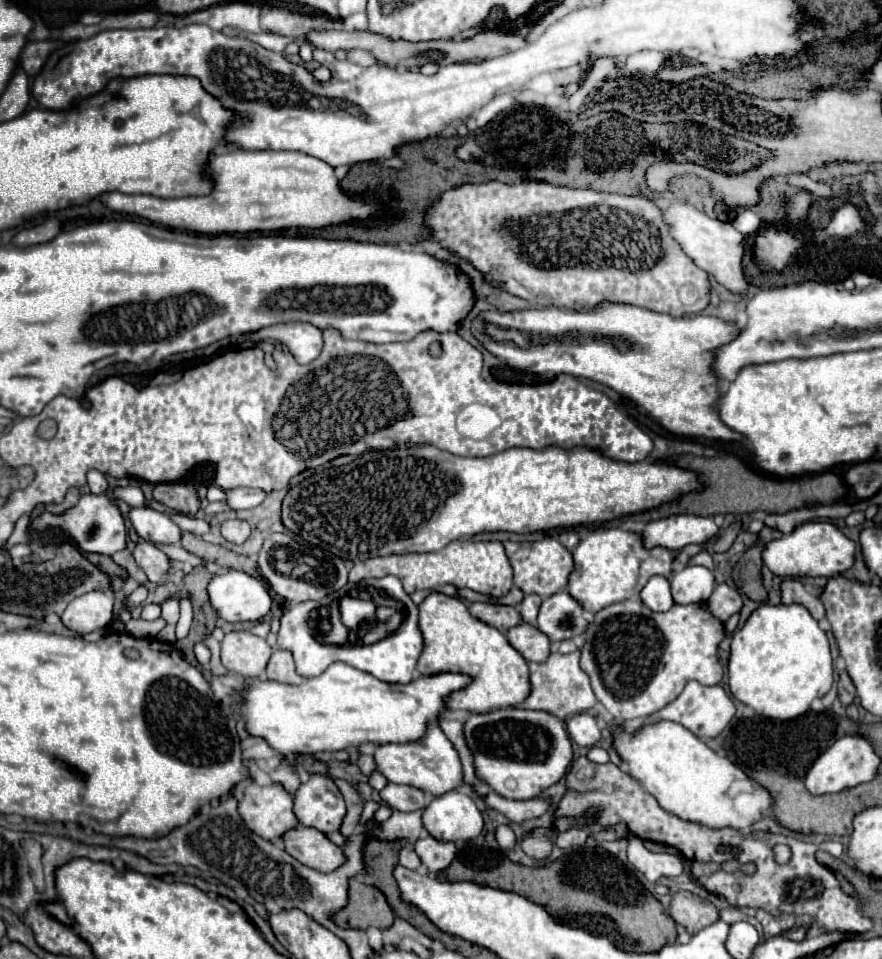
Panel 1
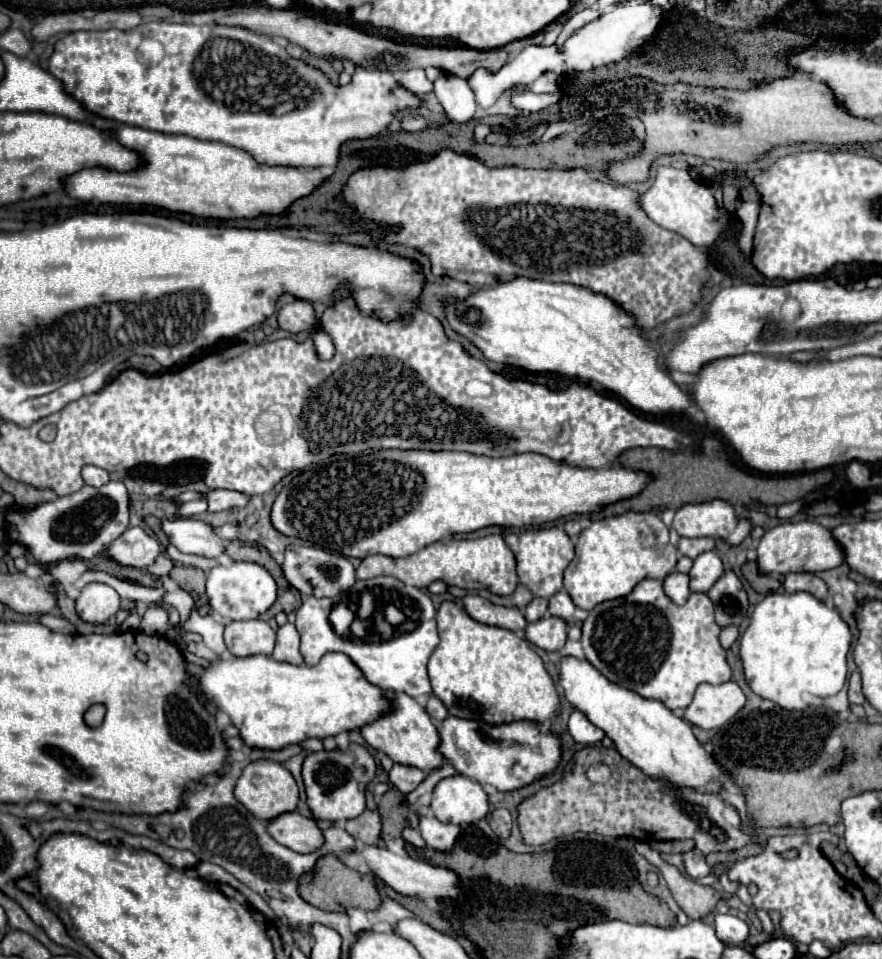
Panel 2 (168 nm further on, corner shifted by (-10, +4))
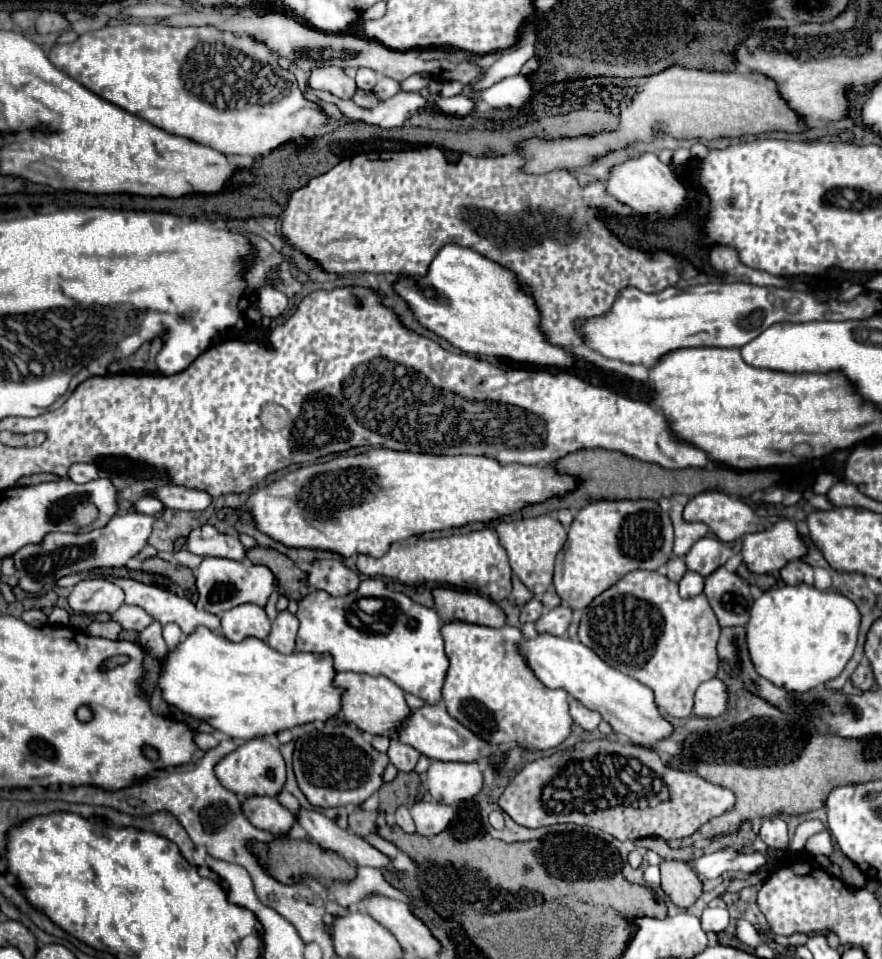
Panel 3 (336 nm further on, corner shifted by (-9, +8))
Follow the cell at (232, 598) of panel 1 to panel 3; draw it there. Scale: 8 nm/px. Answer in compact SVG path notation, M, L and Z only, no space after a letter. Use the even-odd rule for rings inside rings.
M204 558L196 570L196 586L198 586L198 608L204 608L210 614L222 616L234 606L252 602L256 606L266 606L270 594L274 592L276 578L266 566L252 564L250 560L226 560L226 558Z

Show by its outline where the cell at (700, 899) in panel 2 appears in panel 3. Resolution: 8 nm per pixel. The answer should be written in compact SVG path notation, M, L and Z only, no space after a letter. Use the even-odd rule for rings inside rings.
M664 860L660 866L660 874L662 874L662 890L670 896L670 900L676 906L684 910L688 910L704 892L702 880L684 862Z

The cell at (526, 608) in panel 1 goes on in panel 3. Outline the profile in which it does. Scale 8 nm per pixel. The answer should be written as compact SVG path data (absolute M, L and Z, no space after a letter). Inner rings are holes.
M532 598L530 602L526 602L520 610L520 622L526 624L526 622L536 622L540 618L540 614L544 612L544 606L538 598Z

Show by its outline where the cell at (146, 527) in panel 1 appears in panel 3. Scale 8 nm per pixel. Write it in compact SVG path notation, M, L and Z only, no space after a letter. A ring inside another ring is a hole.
M204 524L194 528L186 536L186 550L198 556L218 556L230 560L242 560L246 548L234 538L220 532L212 524Z

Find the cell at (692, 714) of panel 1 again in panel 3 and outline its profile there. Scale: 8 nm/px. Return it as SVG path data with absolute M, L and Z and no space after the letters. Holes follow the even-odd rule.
M710 678L702 682L696 690L694 714L698 718L720 718L722 714L726 714L728 704L730 704L728 686L720 678Z

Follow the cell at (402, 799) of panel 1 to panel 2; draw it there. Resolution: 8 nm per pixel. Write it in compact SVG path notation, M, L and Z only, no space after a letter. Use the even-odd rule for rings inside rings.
M393 764L389 770L389 780L395 788L399 788L403 794L413 792L423 780L427 778L427 772L415 768L415 766L403 766L403 764Z

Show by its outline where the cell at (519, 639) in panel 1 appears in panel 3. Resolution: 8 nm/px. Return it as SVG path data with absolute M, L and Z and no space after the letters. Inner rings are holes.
M560 604L560 606L544 612L542 618L538 618L536 630L538 630L538 634L564 636L570 622L572 622L572 610L566 604Z

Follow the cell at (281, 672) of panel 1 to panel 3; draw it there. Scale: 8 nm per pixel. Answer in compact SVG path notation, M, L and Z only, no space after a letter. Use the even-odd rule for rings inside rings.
M284 610L272 622L272 632L268 636L268 646L274 648L280 654L292 654L296 632L298 632L298 618L294 614L290 614L288 610Z

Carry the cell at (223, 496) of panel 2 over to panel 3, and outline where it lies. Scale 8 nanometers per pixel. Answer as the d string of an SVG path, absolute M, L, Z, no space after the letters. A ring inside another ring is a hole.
M164 486L158 488L154 496L158 496L166 508L176 508L176 510L206 510L214 500L212 494L186 486Z

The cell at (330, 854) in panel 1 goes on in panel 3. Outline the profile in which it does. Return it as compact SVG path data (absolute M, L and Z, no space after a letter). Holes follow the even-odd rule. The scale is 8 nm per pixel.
M268 796L246 798L242 802L242 810L256 828L272 832L274 836L288 834L294 824L294 812L284 808L276 798Z

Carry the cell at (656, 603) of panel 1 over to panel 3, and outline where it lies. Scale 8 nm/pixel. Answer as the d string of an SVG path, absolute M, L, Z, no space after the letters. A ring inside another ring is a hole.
M688 570L688 572L682 576L682 580L678 582L678 586L680 586L680 596L682 596L682 598L692 598L692 596L698 596L698 594L702 592L702 588L704 588L704 578L702 578L700 574Z

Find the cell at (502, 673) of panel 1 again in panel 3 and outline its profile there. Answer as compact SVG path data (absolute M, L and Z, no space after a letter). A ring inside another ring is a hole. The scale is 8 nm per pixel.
M446 622L442 638L450 662L442 686L442 702L452 718L486 742L500 746L518 742L526 750L548 750L568 738L572 726L568 694L560 688L546 688L534 678L534 672L526 666L526 658L518 654L518 642L524 640L518 628Z

